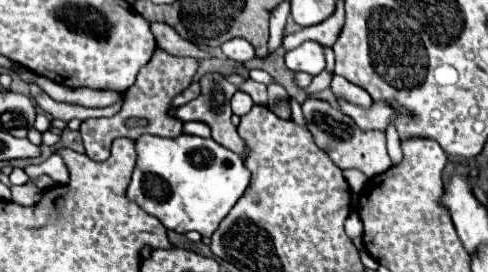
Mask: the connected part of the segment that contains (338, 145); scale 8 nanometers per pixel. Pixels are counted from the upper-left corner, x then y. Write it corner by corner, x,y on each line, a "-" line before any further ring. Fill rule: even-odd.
306,98
306,102
302,104
302,112
304,118
308,122
308,130
312,132
316,144
342,168
356,168
362,170
368,178
378,176
380,172
386,172
392,162
390,156
386,152
386,134
382,130
362,130
358,128
358,124
346,116
342,110
330,106
324,100
318,98

